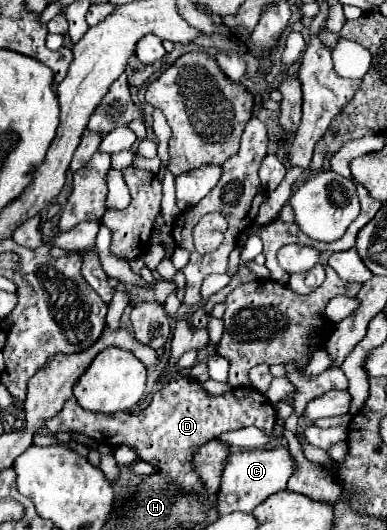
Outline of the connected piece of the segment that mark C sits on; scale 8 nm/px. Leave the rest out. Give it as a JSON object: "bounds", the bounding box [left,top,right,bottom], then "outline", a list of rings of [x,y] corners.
{"bounds":[218,446,294,514],"outline":[[[286,446],[274,448],[274,450],[260,448],[260,450],[232,452],[230,460],[226,462],[226,468],[222,472],[218,510],[222,514],[230,514],[236,510],[252,512],[258,504],[262,504],[272,494],[286,490],[286,482],[290,480],[292,472],[294,472],[294,458]]]}

